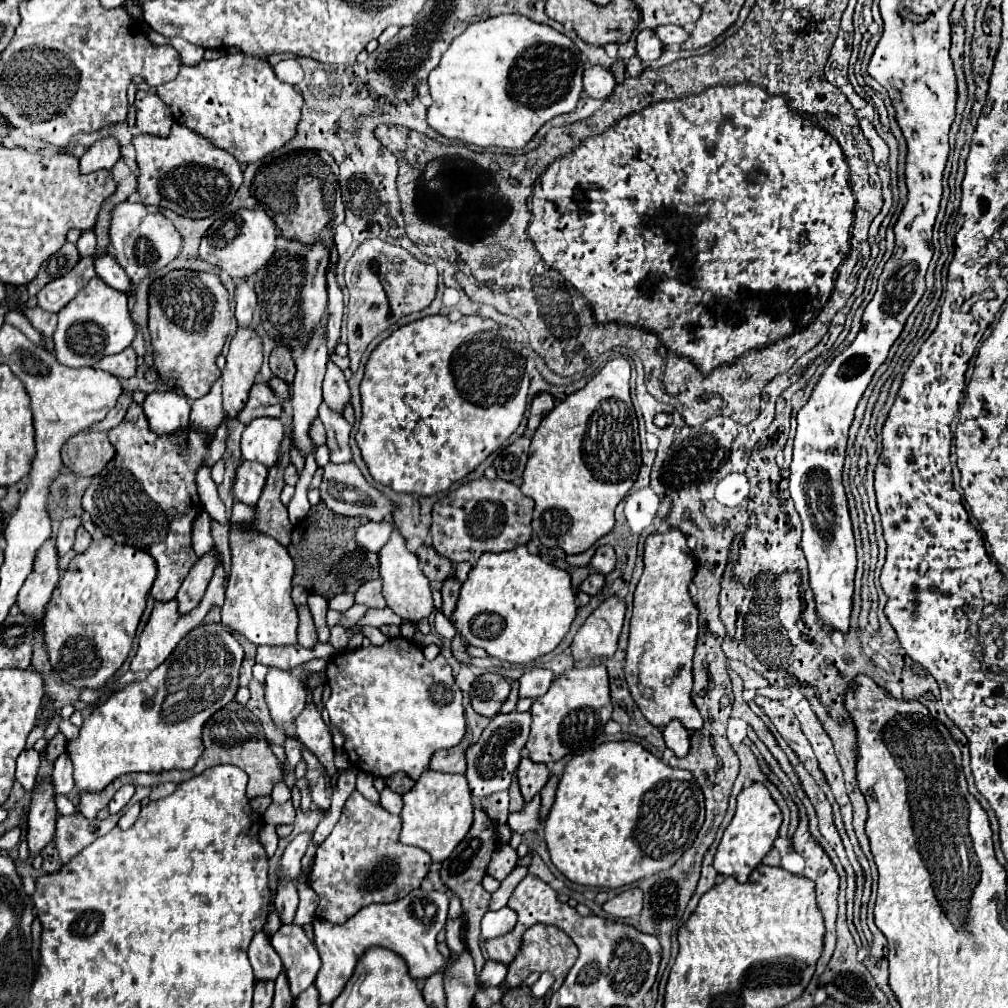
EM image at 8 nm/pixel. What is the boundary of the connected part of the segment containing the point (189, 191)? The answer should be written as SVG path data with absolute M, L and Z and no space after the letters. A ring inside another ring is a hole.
M175 123L169 137L137 135L133 139L137 151L137 191L141 201L151 207L171 209L189 219L211 217L233 201L233 195L243 183L239 163L225 151L215 149L197 133Z

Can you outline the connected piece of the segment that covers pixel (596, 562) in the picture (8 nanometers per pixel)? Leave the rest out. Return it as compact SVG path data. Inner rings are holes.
M609 545L597 547L597 551L595 551L593 559L591 559L591 567L597 573L603 573L603 575L613 571L615 569L615 551L613 551L613 547L609 547Z

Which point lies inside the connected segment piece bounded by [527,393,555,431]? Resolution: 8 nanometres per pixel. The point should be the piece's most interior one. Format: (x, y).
(543, 404)

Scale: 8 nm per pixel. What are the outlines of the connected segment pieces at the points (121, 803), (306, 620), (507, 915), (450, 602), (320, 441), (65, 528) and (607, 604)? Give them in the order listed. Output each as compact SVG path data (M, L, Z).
M123 785L123 787L115 793L115 797L111 799L111 803L109 803L109 811L111 811L111 815L119 813L119 811L131 801L133 793L135 793L135 787L133 787L133 785Z
M301 605L301 607L297 607L297 613L299 613L299 635L297 635L299 645L313 647L317 643L317 635L315 635L311 611L309 611L307 605Z
M503 907L499 911L487 911L483 921L481 921L481 935L483 939L495 939L505 933L509 933L517 923L515 911L509 907Z
M449 579L449 581L443 583L443 589L441 589L441 593L443 593L443 607L441 609L443 609L443 615L447 619L451 619L451 615L453 615L455 603L459 599L459 589L461 589L461 583L457 579Z
M319 419L313 421L313 427L311 427L311 439L313 439L317 445L325 445L325 443L327 443L327 433L325 433L323 423L319 423Z
M71 517L71 519L63 519L57 527L55 533L55 543L57 543L57 551L59 557L63 557L67 551L73 549L73 541L75 541L75 533L81 527L81 519L79 517Z
M607 597L577 631L571 653L575 661L585 657L611 657L617 651L617 639L623 629L627 605L621 597Z

